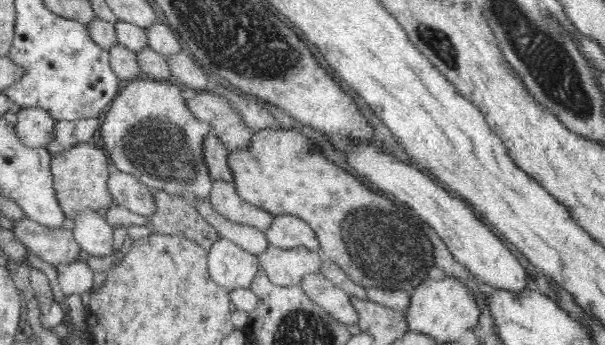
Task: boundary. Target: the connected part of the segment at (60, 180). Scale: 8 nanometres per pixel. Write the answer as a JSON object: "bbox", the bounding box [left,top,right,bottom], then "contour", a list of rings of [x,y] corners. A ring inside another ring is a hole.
{"bbox":[50,143,113,219],"contour":[[[80,143],[52,155],[50,173],[52,174],[53,188],[63,214],[73,219],[85,209],[97,211],[99,208],[108,208],[113,204],[111,193],[107,188],[107,179],[110,174],[107,170],[109,160],[103,148],[96,145]]]}

